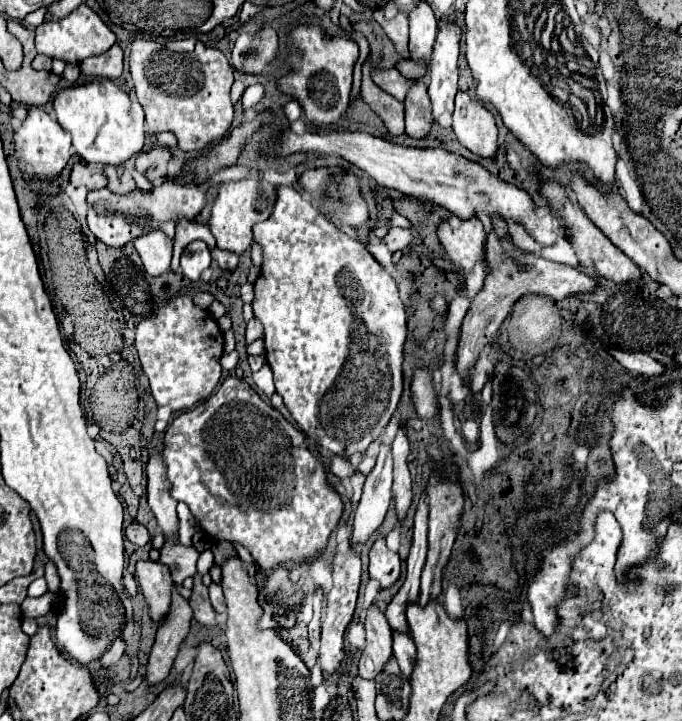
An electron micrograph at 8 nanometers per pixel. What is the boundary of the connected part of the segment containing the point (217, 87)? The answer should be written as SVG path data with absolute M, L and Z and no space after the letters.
M195 37L171 43L135 39L129 69L137 101L145 109L145 131L149 135L171 131L179 139L179 149L201 151L229 131L233 121L229 89L235 77L223 51L205 47Z

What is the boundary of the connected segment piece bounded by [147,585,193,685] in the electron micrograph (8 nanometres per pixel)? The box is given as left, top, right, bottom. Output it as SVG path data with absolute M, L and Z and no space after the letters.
M173 585L171 611L157 629L155 645L151 649L151 657L149 657L149 665L147 665L149 685L155 685L169 675L169 671L173 667L173 659L175 659L183 639L189 633L191 619L193 619L193 609L189 605L189 599L185 599L179 593L179 589Z

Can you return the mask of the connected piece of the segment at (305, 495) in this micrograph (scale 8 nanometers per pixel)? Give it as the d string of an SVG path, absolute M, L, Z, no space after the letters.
M227 377L213 395L169 423L163 437L163 461L173 485L171 497L187 503L201 531L215 541L243 545L265 571L287 563L303 565L323 553L345 509L341 495L327 479L327 465L309 451L305 433L237 377Z

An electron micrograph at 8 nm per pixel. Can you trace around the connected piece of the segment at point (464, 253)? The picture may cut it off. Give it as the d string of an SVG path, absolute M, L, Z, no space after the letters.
M477 217L463 221L459 229L451 229L449 221L445 221L439 227L439 241L453 263L461 265L465 273L473 273L477 259L485 255L487 233Z

